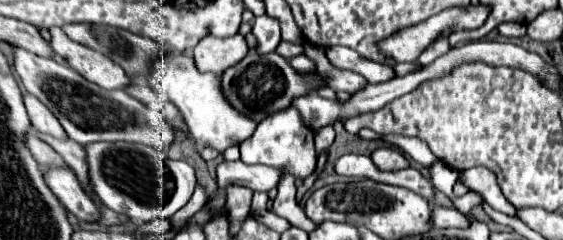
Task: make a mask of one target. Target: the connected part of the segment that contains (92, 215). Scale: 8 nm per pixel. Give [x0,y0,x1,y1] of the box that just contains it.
[46,168,100,222]

